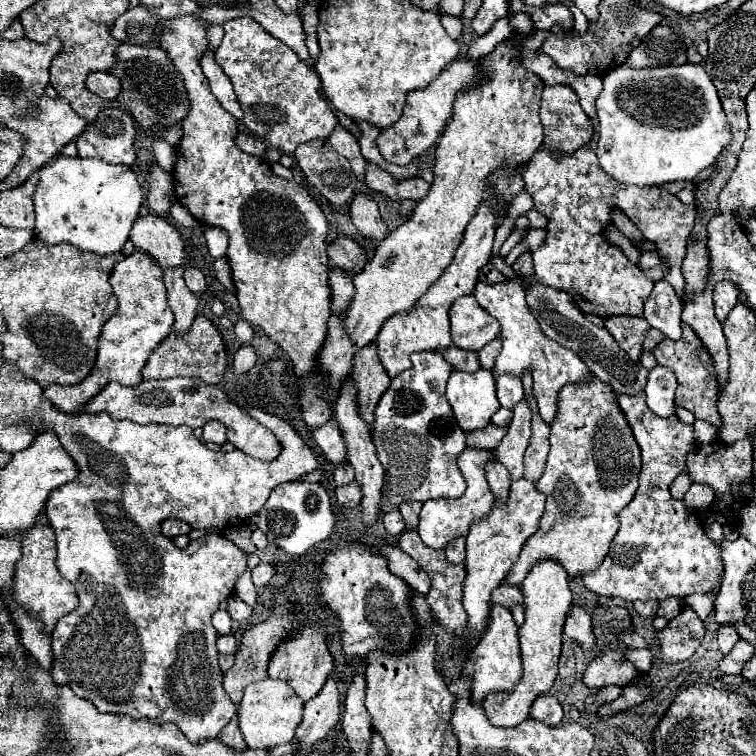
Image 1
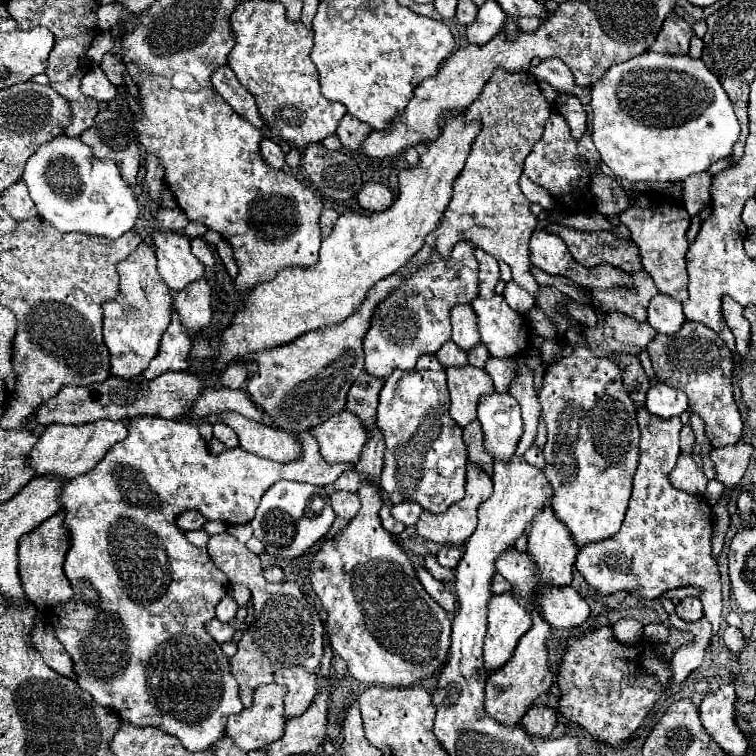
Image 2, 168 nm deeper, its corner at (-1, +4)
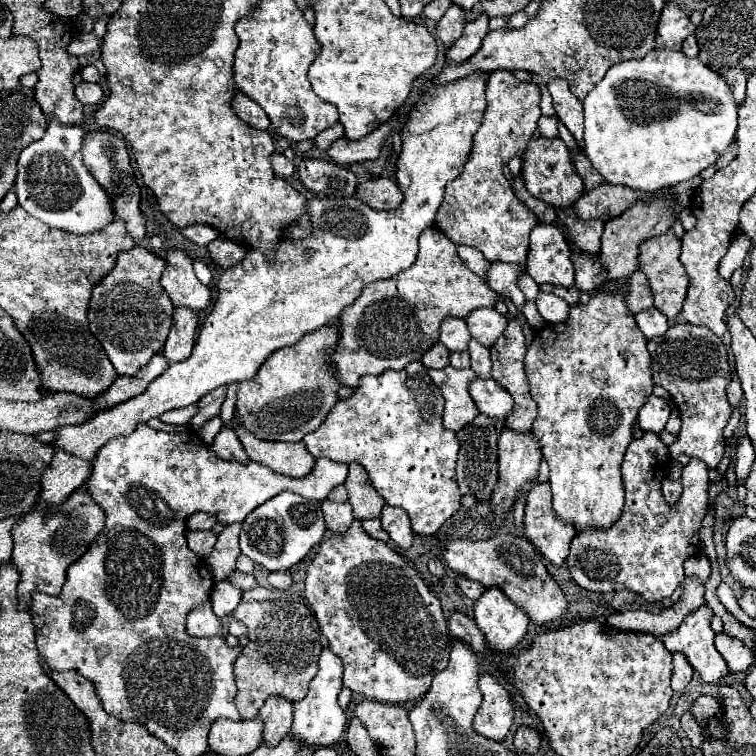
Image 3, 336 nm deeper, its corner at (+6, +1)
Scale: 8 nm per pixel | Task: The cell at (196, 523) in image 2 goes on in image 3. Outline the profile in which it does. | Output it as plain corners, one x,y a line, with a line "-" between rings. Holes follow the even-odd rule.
197,512
187,520
187,528
189,530
211,530
215,526
217,518
213,514
205,514
205,512

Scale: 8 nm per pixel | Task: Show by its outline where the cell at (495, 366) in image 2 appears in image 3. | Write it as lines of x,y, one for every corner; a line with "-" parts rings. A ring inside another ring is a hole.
475,338
469,340
469,354
471,354
471,370
475,370
477,376
491,378
491,358
489,358
489,348
481,346

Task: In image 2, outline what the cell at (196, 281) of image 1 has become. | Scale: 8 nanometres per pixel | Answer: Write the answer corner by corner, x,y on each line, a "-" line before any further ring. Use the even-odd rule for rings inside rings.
196,279
196,283
188,283
176,299
174,307
180,315
180,321
190,327
192,333
202,331
210,319
212,319
212,307
210,307
210,287
206,279

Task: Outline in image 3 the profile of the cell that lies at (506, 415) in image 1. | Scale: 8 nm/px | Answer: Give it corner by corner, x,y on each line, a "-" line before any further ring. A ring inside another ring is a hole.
475,378
469,384
469,394
475,400
481,414
505,420
513,408
511,394
501,388
493,378

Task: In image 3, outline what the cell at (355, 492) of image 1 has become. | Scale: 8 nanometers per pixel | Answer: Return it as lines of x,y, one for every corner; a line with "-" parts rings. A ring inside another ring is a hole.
325,500
321,504
321,512
323,512
323,518
325,518
325,524
327,524
329,532
343,534
351,526
351,522
353,522
353,514
351,514
349,502
335,504
335,502

